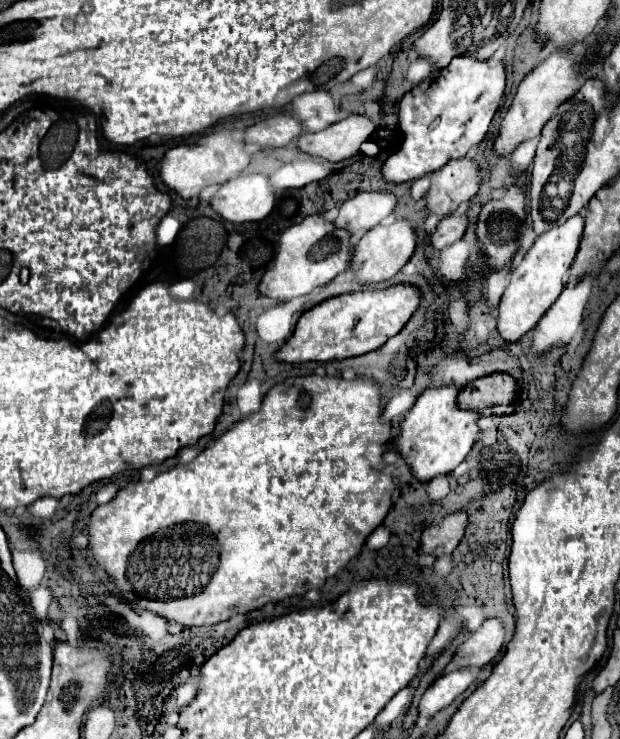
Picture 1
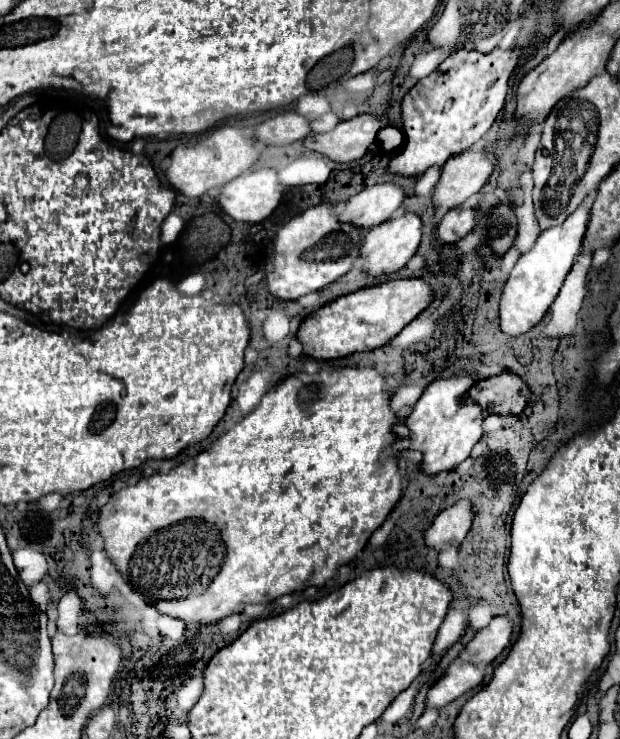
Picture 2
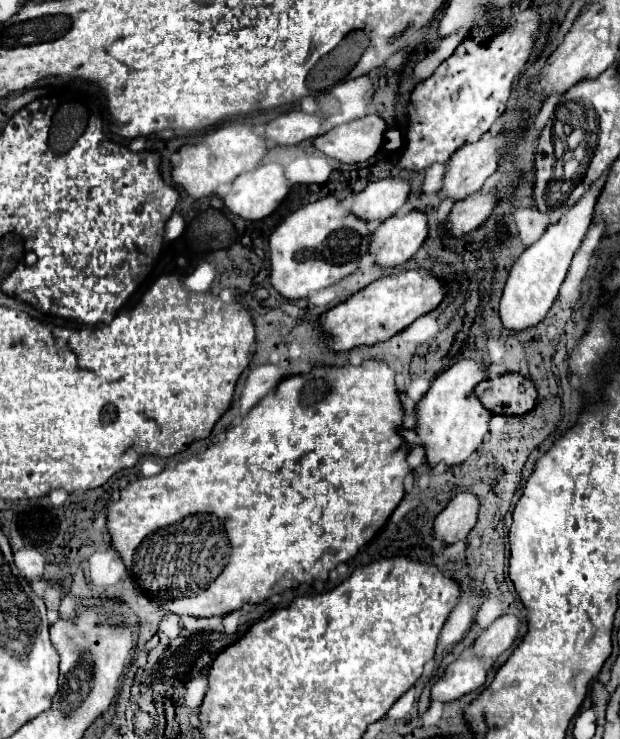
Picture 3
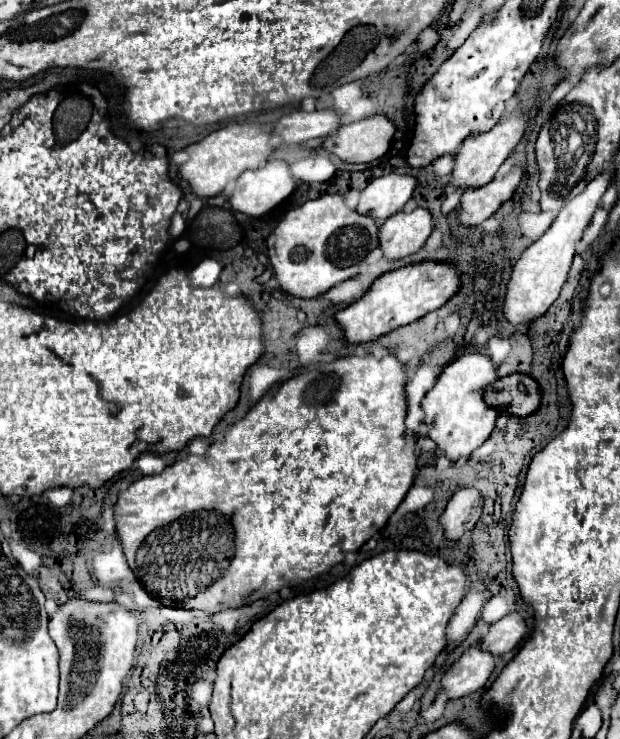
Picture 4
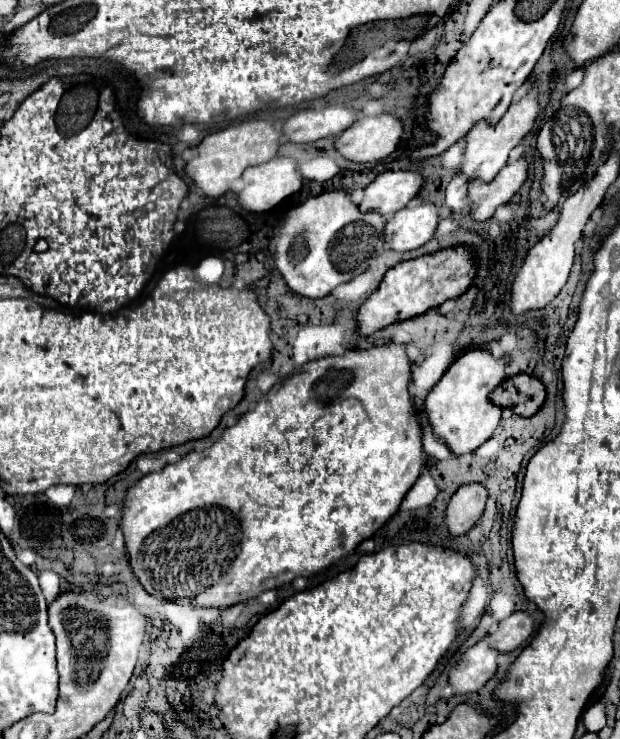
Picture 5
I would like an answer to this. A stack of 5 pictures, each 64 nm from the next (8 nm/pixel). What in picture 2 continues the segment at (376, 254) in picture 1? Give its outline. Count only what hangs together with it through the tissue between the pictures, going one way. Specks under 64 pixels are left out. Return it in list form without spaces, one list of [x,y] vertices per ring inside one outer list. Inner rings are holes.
[[[404,214],[400,218],[394,218],[390,222],[374,226],[364,236],[364,244],[360,248],[360,258],[364,260],[362,270],[374,278],[378,278],[382,274],[398,272],[416,254],[420,238],[422,238],[422,220],[416,214]]]

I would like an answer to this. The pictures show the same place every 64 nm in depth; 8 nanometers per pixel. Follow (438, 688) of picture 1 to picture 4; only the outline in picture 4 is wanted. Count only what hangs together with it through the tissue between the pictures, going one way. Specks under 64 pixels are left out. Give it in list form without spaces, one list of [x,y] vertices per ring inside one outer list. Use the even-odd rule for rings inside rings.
[[[474,646],[474,648],[470,648],[470,650],[466,650],[466,652],[450,666],[450,670],[442,676],[442,690],[446,692],[448,698],[462,698],[462,696],[466,696],[466,694],[472,694],[472,692],[484,688],[484,684],[486,684],[488,676],[492,674],[492,670],[494,670],[494,656],[488,654],[488,652],[482,652],[478,646]]]

